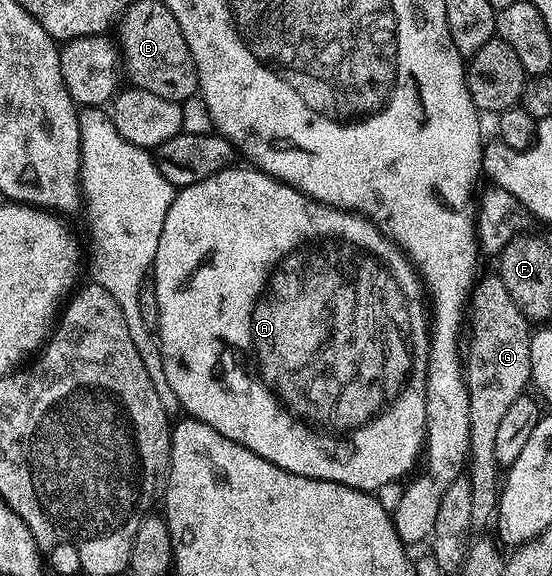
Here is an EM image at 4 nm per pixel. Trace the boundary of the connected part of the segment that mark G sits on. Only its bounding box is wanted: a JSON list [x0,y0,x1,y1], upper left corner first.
[466,273,533,520]

